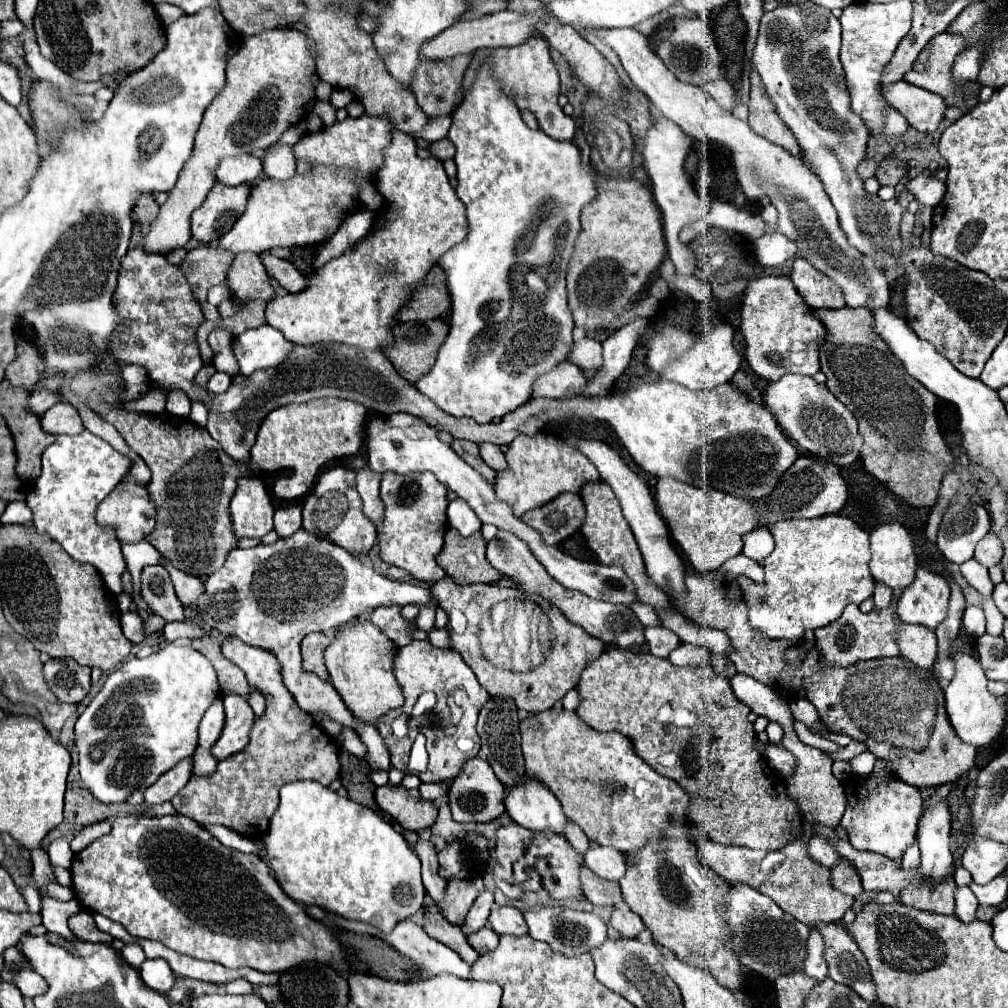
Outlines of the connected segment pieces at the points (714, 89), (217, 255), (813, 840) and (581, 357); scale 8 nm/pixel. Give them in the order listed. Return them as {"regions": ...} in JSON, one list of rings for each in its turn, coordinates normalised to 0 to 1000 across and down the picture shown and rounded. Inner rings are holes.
{"regions":[[[[720,78],[702,80],[700,84],[696,84],[696,88],[702,90],[712,100],[712,104],[716,104],[718,108],[724,108],[726,110],[728,102],[730,102],[730,90],[726,88],[726,84]]],[[[196,245],[185,253],[179,267],[190,283],[190,291],[196,299],[204,297],[208,285],[224,279],[232,255],[230,249],[220,245]]],[[[804,830],[804,834],[802,834],[802,848],[810,856],[813,856],[817,860],[825,860],[833,852],[833,848],[827,844],[827,840],[821,834],[815,834],[815,830]]],[[[579,334],[575,338],[569,338],[567,348],[563,356],[573,362],[577,368],[591,368],[597,362],[597,342],[591,336]]]]}

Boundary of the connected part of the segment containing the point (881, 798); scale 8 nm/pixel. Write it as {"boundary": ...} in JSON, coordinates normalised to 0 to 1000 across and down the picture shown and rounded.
{"boundary":[[[861,767],[861,769],[841,769],[839,773],[835,773],[835,779],[839,783],[839,805],[833,813],[833,820],[839,822],[841,826],[841,834],[847,838],[847,842],[851,844],[863,844],[863,846],[871,846],[871,848],[877,848],[885,854],[893,854],[897,844],[909,834],[909,816],[911,816],[911,811],[915,809],[915,791],[913,791],[913,785],[905,779],[899,779],[897,775],[893,773],[887,773],[887,771],[879,771],[879,775],[871,775],[867,771],[867,767]]]}

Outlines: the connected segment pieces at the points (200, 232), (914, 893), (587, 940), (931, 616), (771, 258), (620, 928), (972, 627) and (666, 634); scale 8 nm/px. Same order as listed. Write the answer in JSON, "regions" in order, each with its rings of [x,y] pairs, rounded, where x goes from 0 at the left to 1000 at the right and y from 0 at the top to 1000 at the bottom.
{"regions":[[[[212,184],[202,201],[190,211],[190,235],[200,243],[218,237],[242,211],[248,184]]],[[[937,872],[925,880],[921,880],[919,876],[901,878],[893,886],[893,894],[907,902],[944,908],[946,906],[946,884],[948,884],[946,872]]],[[[534,900],[534,902],[522,904],[520,912],[524,916],[524,926],[530,932],[542,934],[548,941],[552,941],[552,945],[558,945],[563,949],[577,947],[601,934],[601,916],[589,906],[569,904],[563,900]]],[[[911,564],[907,578],[903,578],[891,592],[889,606],[893,616],[903,620],[917,620],[919,624],[927,626],[940,612],[940,592],[942,592],[942,580],[938,578],[935,570],[919,566],[919,564]]],[[[774,229],[756,233],[748,247],[750,247],[752,261],[754,263],[762,263],[762,265],[776,263],[782,257],[788,257],[788,253],[792,251],[790,241],[784,239],[782,235],[778,235],[778,231],[774,231]]],[[[611,900],[609,906],[607,906],[605,916],[607,916],[607,920],[609,920],[615,928],[619,928],[619,930],[631,930],[631,928],[639,922],[637,912],[635,912],[631,906],[623,904],[621,900]]],[[[960,602],[956,606],[956,614],[954,616],[956,616],[956,622],[960,624],[960,630],[966,630],[966,632],[976,630],[978,616],[976,616],[976,606],[972,602]]],[[[657,620],[641,622],[639,630],[641,630],[641,638],[643,638],[645,648],[653,650],[653,652],[661,652],[675,638],[673,630],[669,626],[665,626],[665,624],[657,622]]]]}

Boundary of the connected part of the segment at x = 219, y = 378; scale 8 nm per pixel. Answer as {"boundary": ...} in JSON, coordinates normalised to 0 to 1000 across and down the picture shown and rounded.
{"boundary":[[[212,370],[204,384],[206,384],[206,388],[210,388],[210,390],[222,390],[222,388],[228,384],[228,380],[230,380],[230,376],[224,374],[222,370]]]}

